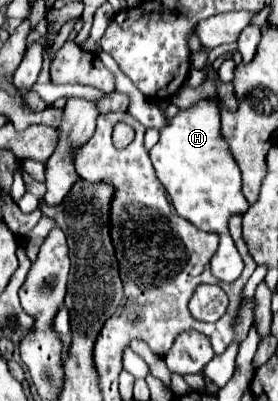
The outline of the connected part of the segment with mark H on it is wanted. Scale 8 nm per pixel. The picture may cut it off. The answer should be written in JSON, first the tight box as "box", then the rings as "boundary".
{"box":[150,100,250,282],"boundary":[[[204,100],[194,108],[180,110],[160,130],[160,140],[150,150],[150,158],[178,216],[184,216],[198,230],[218,234],[218,249],[210,261],[212,274],[222,282],[234,282],[242,273],[244,263],[228,232],[228,218],[236,212],[244,214],[250,204],[240,190],[240,170],[220,134],[218,104]]]}

